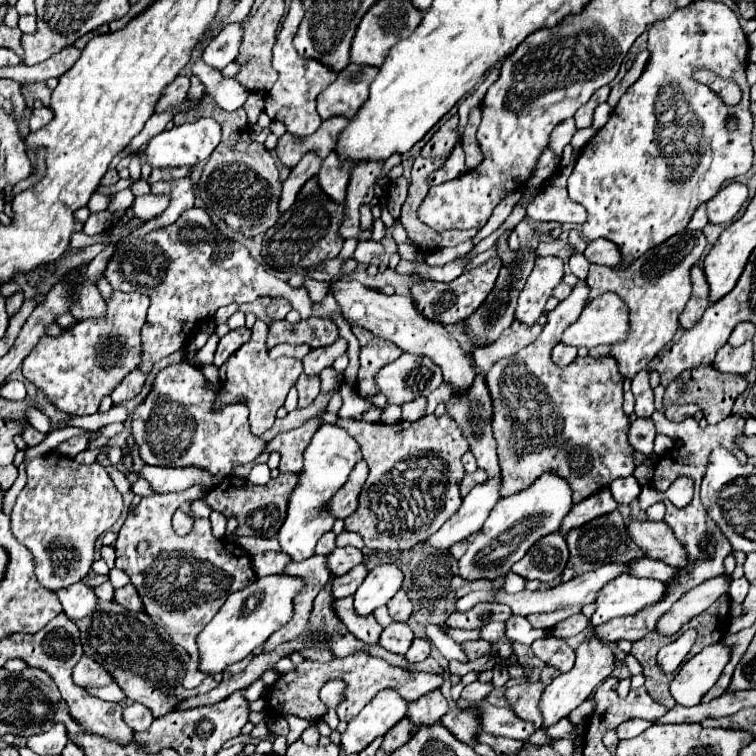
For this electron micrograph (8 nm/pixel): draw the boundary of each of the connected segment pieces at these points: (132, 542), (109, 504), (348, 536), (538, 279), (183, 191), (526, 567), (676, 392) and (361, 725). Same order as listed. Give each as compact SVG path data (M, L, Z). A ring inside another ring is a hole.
M195 484L182 492L142 497L136 513L132 513L132 517L128 515L124 521L114 547L116 567L128 573L130 583L140 593L146 615L170 635L172 643L184 647L184 651L190 655L186 675L182 679L182 687L186 689L198 687L208 677L206 673L198 671L196 635L212 621L230 593L240 591L258 579L252 569L250 555L236 543L216 539L208 519L194 517L194 529L186 537L178 537L174 533L172 515L175 511L180 509L190 515L191 503L202 499L209 489L210 486ZM142 541L148 543L144 555L138 553L138 543Z
M46 453L28 461L26 475L28 475L26 487L18 493L16 505L12 509L12 533L34 555L34 573L46 589L56 591L72 583L78 583L88 575L94 563L96 539L104 531L110 531L110 527L120 517L122 495L114 487L108 473L98 463L80 465L70 457L56 457L56 453Z
M344 531L344 533L340 533L340 535L336 537L336 545L338 545L338 547L350 545L350 547L356 547L356 549L362 549L362 547L364 547L362 537L356 535L356 533L348 533L348 531Z
M538 257L532 275L526 281L518 297L516 321L524 325L538 323L546 301L552 297L552 289L564 277L564 261L560 257Z
M192 165L188 177L182 177L180 181L158 181L158 183L152 183L152 193L156 193L156 195L158 193L166 193L166 195L170 195L172 201L170 201L170 207L162 215L158 215L156 219L148 221L144 227L132 231L134 237L146 235L146 233L150 233L154 229L160 229L160 227L166 227L170 223L174 223L180 217L182 211L186 211L186 209L190 209L194 205L194 189L192 189L192 179L190 179L194 169L196 169L196 165Z
M560 533L542 537L528 549L528 553L512 565L512 571L524 579L538 579L542 583L556 581L568 561L568 545Z
M710 365L708 367L698 367L694 371L684 373L682 377L678 377L676 381L672 381L666 387L664 393L664 407L670 407L674 404L689 404L695 403L702 409L704 419L714 425L722 419L726 419L732 413L732 405L734 401L748 389L748 383L744 377L740 375L726 375L726 373L718 373L714 371Z
M394 689L380 691L340 735L340 745L346 755L360 753L376 737L388 733L388 729L392 729L406 715L406 709L406 701Z

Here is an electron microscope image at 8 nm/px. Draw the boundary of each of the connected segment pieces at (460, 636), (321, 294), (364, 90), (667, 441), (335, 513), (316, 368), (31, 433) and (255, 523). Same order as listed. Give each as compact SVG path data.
M450 629L448 635L450 635L454 641L464 643L464 641L474 641L474 639L478 639L478 637L480 637L480 631L478 631L478 629L476 629L476 631L456 631L456 629Z
M304 272L304 287L309 292L309 296L314 303L320 303L325 298L329 291L328 282L320 282L312 279L309 272Z
M350 63L344 71L338 73L336 81L320 93L318 115L322 119L330 119L336 115L354 117L354 113L368 99L368 89L376 75L376 67Z
M663 434L656 435L656 438L654 440L654 451L659 456L664 455L666 451L670 451L670 449L673 449L674 447L675 441L673 439Z
M360 461L360 465L356 465L354 471L350 473L348 481L344 483L344 487L328 503L328 509L330 509L332 517L346 519L348 515L352 515L356 511L358 495L360 495L360 489L362 489L366 477L368 477L368 465L364 461Z
M338 339L336 343L328 345L328 347L318 347L312 349L306 357L304 357L304 373L306 375L320 375L322 369L330 367L334 363L334 359L338 355L346 353L346 341Z
M28 427L22 437L24 437L24 441L28 443L28 447L36 447L38 443L42 443L42 441L46 439L46 433L38 433L34 427Z
M280 473L276 479L270 479L266 485L252 485L246 479L238 477L226 477L220 485L210 489L203 498L214 511L222 513L226 519L236 517L238 529L236 537L252 535L252 537L276 537L280 525L284 523L286 511L288 511L288 497L292 495L292 489L296 487L298 475L294 473Z

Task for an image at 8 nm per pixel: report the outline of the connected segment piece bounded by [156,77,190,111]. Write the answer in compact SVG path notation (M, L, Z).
M176 77L176 81L172 81L172 85L168 85L168 89L164 89L164 93L160 97L160 105L156 105L156 111L168 111L168 109L184 103L188 85L190 85L188 77Z

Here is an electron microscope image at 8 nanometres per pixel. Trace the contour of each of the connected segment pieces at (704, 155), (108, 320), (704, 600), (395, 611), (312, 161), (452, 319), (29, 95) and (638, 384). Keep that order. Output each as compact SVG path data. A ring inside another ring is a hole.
M694 1L650 27L648 49L652 55L646 71L622 95L620 103L610 115L610 121L592 137L588 147L582 149L574 171L568 177L570 199L584 205L588 211L588 219L582 225L584 237L590 241L598 237L612 241L622 253L622 261L616 265L616 269L626 269L632 261L636 261L636 257L642 257L648 249L680 233L688 225L692 213L704 201L714 197L726 181L744 175L752 167L750 135L754 119L748 109L750 85L746 83L744 73L748 63L748 41L734 11L724 3ZM698 67L710 69L724 79L734 79L742 89L742 101L730 107L710 87L692 81L692 71ZM730 117L738 121L734 131L726 127Z
M112 291L110 299L106 299L106 315L98 319L82 319L76 321L74 327L62 331L58 337L44 335L38 345L30 351L30 355L22 361L24 377L36 385L44 397L64 413L72 415L92 415L98 411L100 401L110 395L120 381L140 367L140 329L146 321L150 299L142 293L122 293Z
M714 577L714 579L704 581L702 585L684 593L684 597L680 597L672 605L672 609L668 613L664 613L664 617L660 617L654 631L658 635L678 633L686 621L690 621L696 615L700 615L702 611L706 611L722 593L728 593L728 587L730 587L730 581L726 577Z
M400 589L392 597L392 601L388 603L388 613L390 613L390 617L394 621L400 621L400 623L406 623L408 621L410 613L412 613L412 605L410 605L410 599L408 599L408 595L406 595L404 589Z
M306 153L306 155L302 157L302 161L290 171L288 179L286 179L284 185L282 185L280 215L282 215L286 209L292 207L292 203L294 203L298 191L302 189L302 185L304 185L308 179L312 179L312 177L318 173L320 165L322 165L322 159L320 159L320 157L316 157L314 153Z
M494 257L494 259L486 261L484 265L462 273L458 279L454 279L450 283L436 283L436 281L416 283L410 287L414 305L416 305L416 309L420 309L420 315L428 317L430 321L438 321L442 325L454 325L454 323L466 319L468 315L472 315L484 303L484 297L488 297L488 293L494 287L500 267L502 267L502 261L498 257Z
M24 83L22 85L22 97L26 101L26 105L32 105L36 99L40 99L44 105L50 103L50 89L46 87L46 83Z
M640 371L632 379L632 393L636 397L636 407L634 407L636 417L652 417L652 413L654 413L654 391L650 389L646 371Z

